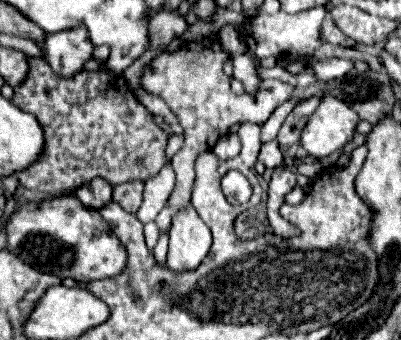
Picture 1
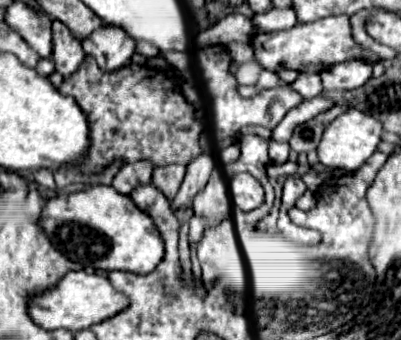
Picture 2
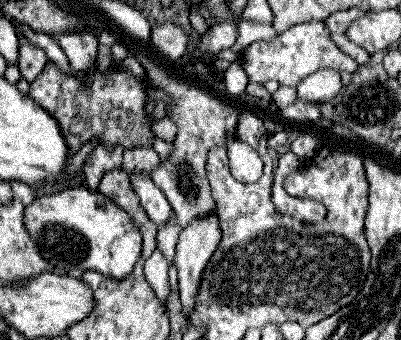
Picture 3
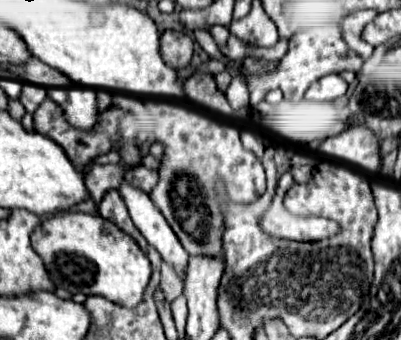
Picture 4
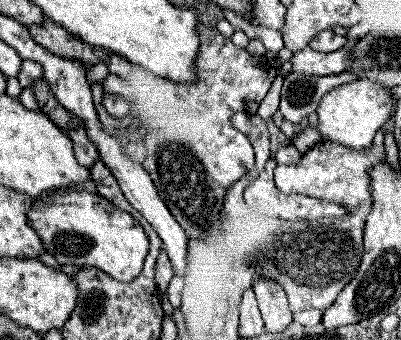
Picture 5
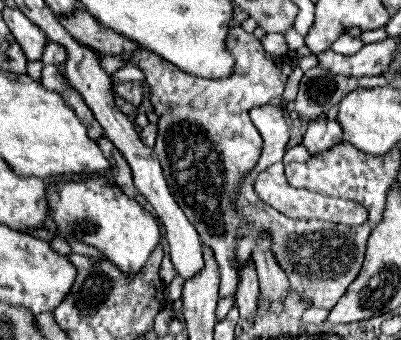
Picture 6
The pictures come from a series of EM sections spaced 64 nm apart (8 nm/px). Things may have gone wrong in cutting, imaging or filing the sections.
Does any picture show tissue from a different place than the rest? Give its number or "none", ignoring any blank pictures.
none

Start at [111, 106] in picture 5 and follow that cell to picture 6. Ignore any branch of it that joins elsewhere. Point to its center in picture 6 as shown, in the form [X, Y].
[131, 91]

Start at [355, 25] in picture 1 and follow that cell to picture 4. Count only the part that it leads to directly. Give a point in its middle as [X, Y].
[393, 24]

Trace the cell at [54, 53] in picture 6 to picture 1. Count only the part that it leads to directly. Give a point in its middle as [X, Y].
[12, 65]

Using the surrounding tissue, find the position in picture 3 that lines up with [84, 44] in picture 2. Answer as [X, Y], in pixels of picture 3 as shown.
[44, 39]

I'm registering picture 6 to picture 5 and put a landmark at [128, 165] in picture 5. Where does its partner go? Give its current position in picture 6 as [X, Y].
[140, 151]

